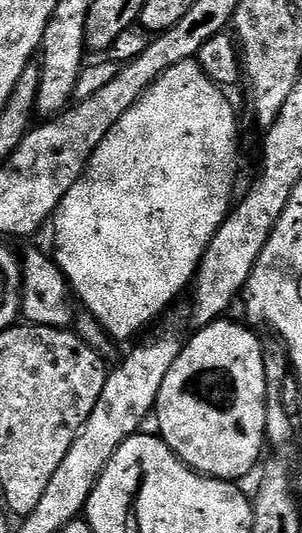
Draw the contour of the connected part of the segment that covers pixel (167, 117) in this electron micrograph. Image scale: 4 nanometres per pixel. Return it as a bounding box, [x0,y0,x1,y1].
[50,61,236,341]

